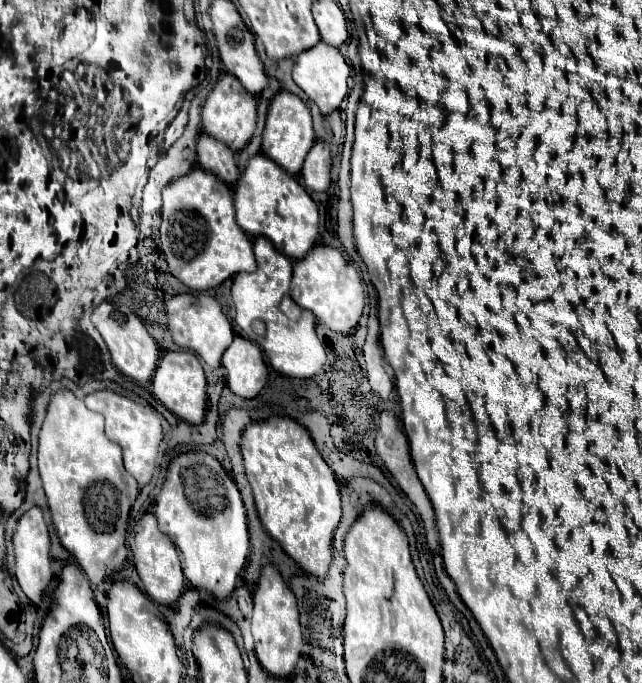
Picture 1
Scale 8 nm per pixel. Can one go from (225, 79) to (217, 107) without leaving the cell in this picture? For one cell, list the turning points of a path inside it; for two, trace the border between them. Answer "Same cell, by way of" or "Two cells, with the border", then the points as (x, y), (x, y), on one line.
Same cell, by way of (217, 93)

